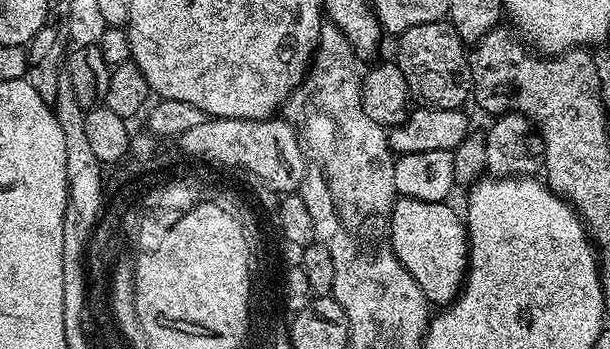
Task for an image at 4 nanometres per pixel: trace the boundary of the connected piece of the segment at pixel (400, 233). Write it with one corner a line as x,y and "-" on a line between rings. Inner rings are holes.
399,198
394,205
390,218
390,243
399,261
412,273
416,285
425,293
426,298
434,305
449,305
458,298
463,286
468,264
470,262
470,240
461,214
450,208
449,202
429,203
415,199

